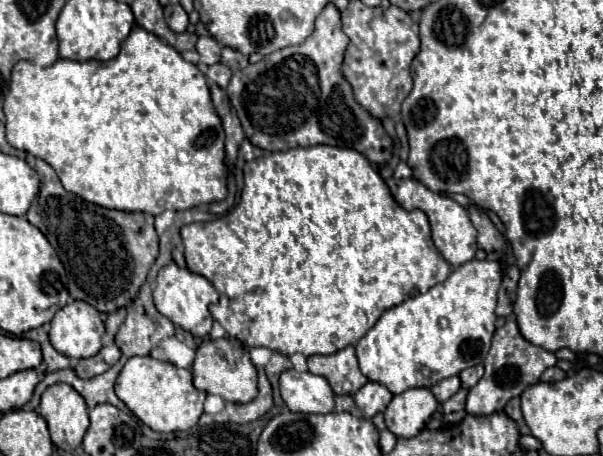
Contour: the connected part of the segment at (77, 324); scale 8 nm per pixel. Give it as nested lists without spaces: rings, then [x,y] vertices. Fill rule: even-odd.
[[[72,299],[56,311],[50,323],[50,343],[56,351],[72,357],[86,359],[100,351],[104,321],[98,309],[86,301]]]

